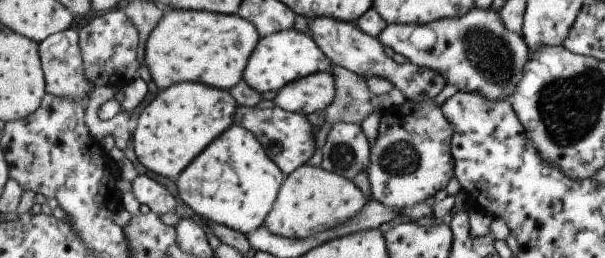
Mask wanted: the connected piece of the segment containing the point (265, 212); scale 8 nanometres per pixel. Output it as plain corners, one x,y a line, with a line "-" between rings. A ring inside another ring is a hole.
234,123
175,179
175,185
179,197
196,214
248,235
265,225
286,179
255,133

